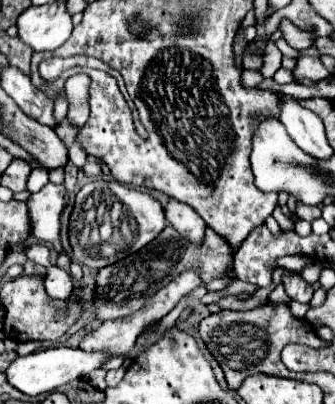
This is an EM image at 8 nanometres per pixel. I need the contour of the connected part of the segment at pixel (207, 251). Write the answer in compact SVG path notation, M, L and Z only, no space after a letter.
M165 226L165 230L143 250L123 258L117 264L111 264L99 270L97 294L95 294L97 318L105 322L105 320L123 318L137 312L145 304L143 298L149 298L155 292L159 292L159 288L167 286L183 270L199 270L203 282L207 282L213 276L223 274L223 270L227 270L229 262L233 260L231 254L233 250L227 244L227 240L215 234L211 228L205 228L205 238L201 244L193 244L187 238L181 238L181 234L173 230L173 226Z

